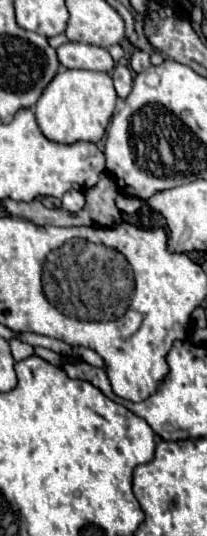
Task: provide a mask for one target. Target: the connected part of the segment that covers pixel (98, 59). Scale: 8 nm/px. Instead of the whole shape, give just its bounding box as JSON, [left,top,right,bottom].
[57,42,115,72]

